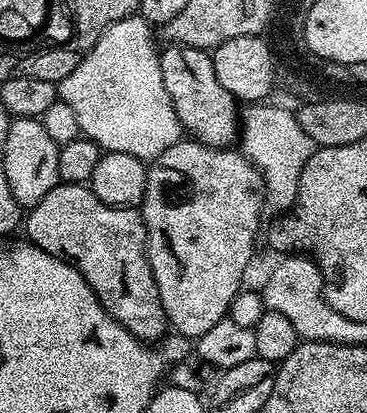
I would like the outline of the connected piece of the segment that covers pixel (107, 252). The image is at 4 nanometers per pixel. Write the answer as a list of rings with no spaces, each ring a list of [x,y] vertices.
[[[58,182],[34,208],[28,209],[23,232],[30,244],[77,268],[107,314],[132,336],[157,342],[166,335],[163,302],[145,251],[145,223],[137,208],[116,208],[99,202],[93,189],[85,184]]]

